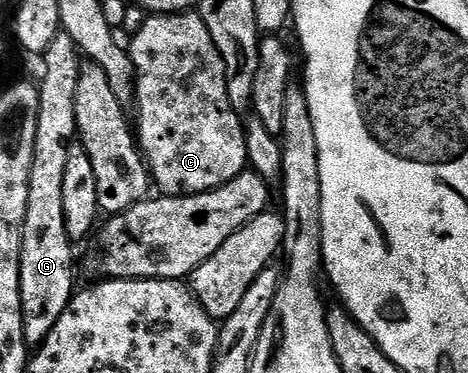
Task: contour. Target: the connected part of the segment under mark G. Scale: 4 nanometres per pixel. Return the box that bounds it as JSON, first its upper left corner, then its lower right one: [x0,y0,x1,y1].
[20,31,82,349]

